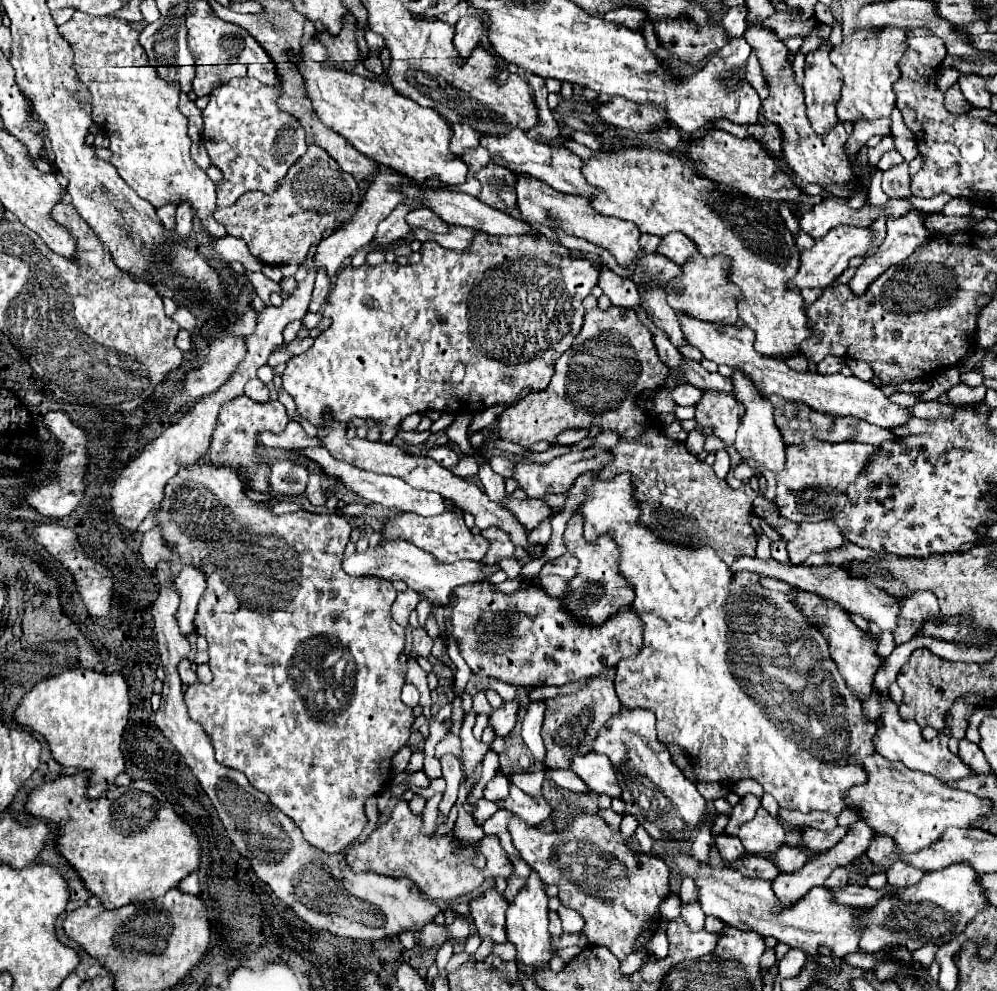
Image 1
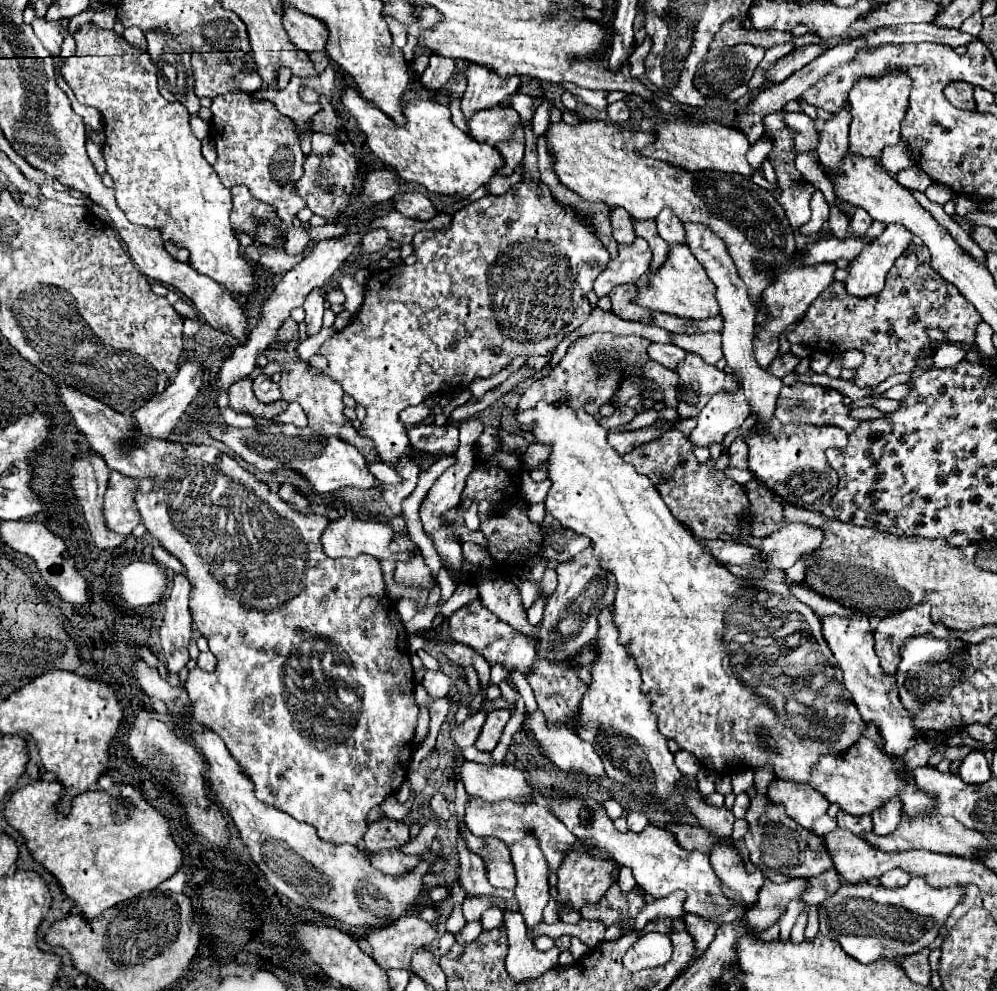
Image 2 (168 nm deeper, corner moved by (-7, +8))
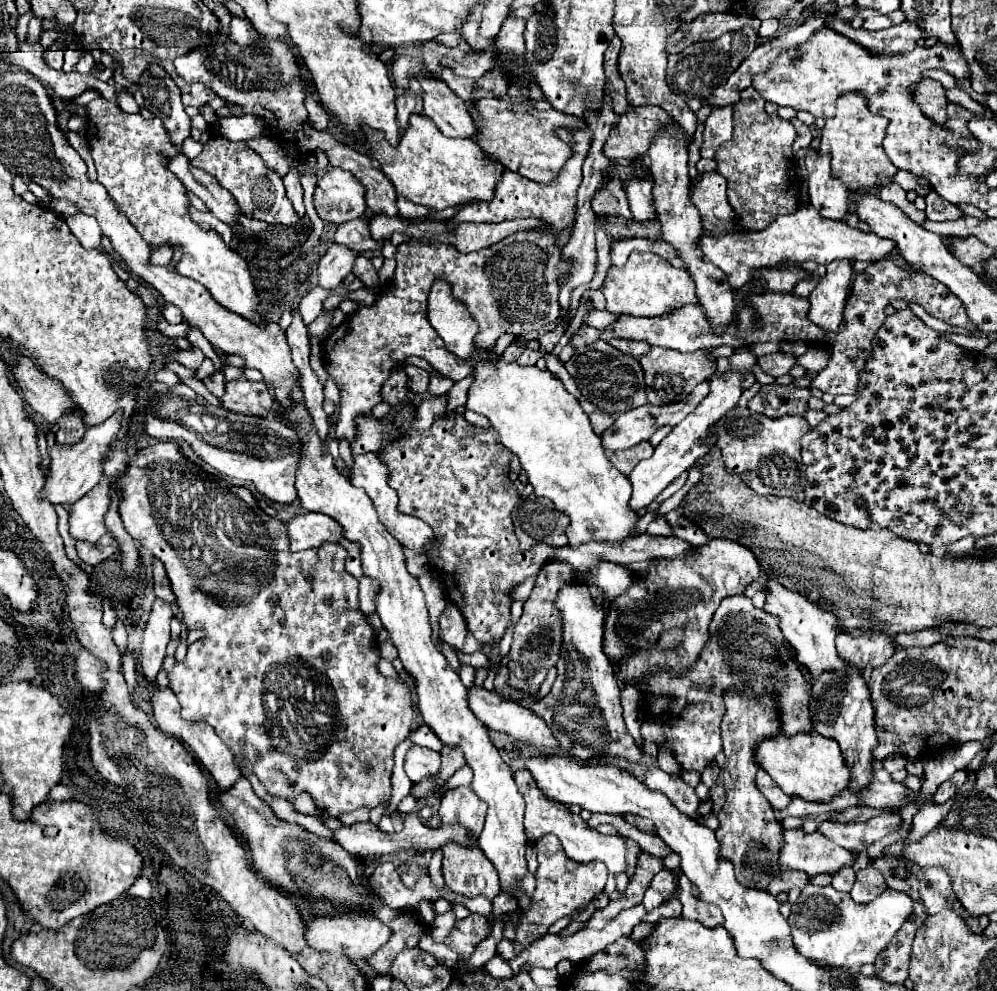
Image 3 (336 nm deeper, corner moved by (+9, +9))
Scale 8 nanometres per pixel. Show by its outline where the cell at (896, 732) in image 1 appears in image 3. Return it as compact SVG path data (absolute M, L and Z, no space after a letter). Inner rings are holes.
M768 580L768 590L770 590L770 598L764 604L764 610L768 610L770 614L776 614L780 618L782 632L784 632L786 640L792 644L792 648L796 650L798 660L814 676L822 676L824 672L830 672L830 670L846 672L850 668L850 664L844 658L840 658L838 650L836 650L836 636L842 632L838 618L832 612L826 612L820 606L812 604L806 596L792 592L792 590L776 584L774 580Z

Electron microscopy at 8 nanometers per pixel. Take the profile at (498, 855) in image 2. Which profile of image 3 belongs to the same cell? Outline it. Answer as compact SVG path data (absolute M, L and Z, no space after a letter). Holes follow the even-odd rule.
M450 840L442 846L442 852L442 872L446 888L468 898L486 896L488 900L492 900L500 894L496 870L492 870L492 862L484 858L484 852L478 846L462 846Z

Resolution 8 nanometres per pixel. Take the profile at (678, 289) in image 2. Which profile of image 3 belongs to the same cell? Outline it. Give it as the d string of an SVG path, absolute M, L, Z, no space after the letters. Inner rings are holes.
M632 252L626 266L610 266L606 280L602 284L602 294L606 296L606 310L614 314L630 316L664 316L676 308L696 302L694 282L684 268L674 268L662 256L652 252Z

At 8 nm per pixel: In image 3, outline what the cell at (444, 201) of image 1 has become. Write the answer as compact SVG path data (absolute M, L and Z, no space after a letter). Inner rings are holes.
M342 168L328 170L316 184L314 206L322 220L342 224L364 214L364 184Z

